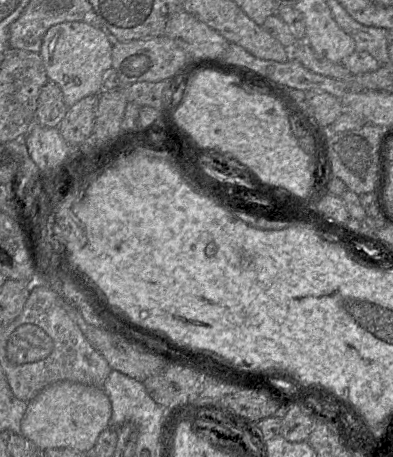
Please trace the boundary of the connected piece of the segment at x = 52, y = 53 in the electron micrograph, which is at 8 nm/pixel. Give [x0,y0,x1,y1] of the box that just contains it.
[39,21,113,107]

